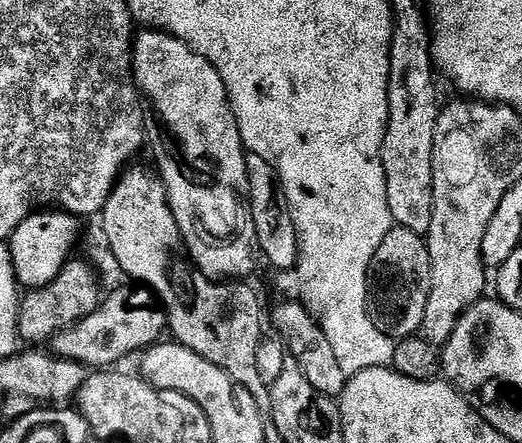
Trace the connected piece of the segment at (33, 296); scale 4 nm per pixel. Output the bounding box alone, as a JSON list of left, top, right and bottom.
[20,265,103,343]

